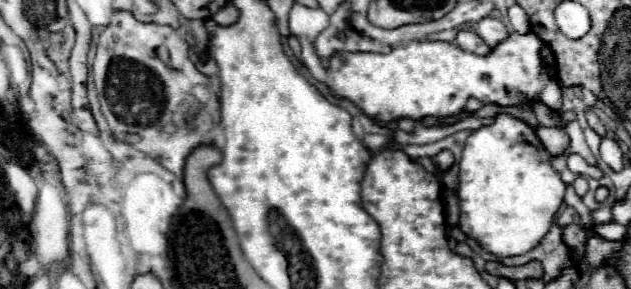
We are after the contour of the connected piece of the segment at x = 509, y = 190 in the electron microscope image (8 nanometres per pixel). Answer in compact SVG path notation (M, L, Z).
M499 114L495 116L493 124L481 126L467 138L459 162L459 226L469 238L475 238L485 252L507 258L533 250L549 232L563 196L565 184L559 172L551 166L549 152L539 142L535 130L523 120L517 120L509 114Z

